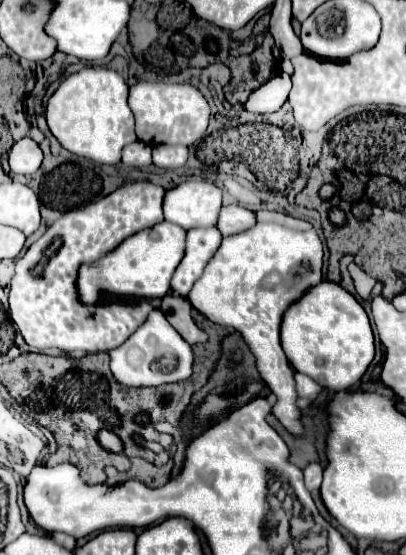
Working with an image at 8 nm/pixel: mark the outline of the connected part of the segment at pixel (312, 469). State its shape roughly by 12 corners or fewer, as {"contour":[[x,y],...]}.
{"contour":[[318,463],[304,469],[310,491],[320,489],[322,467]]}

